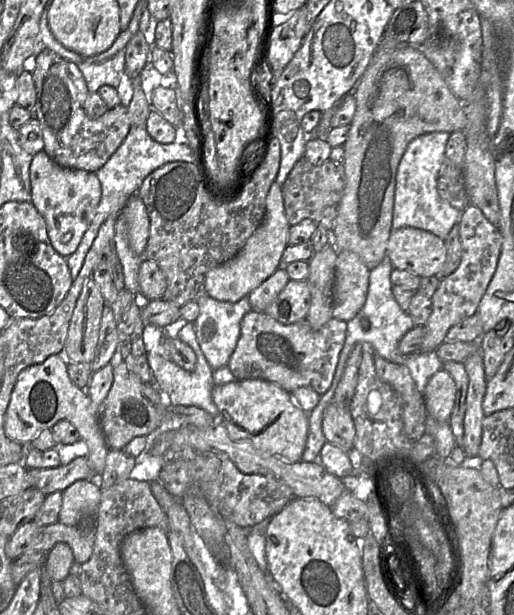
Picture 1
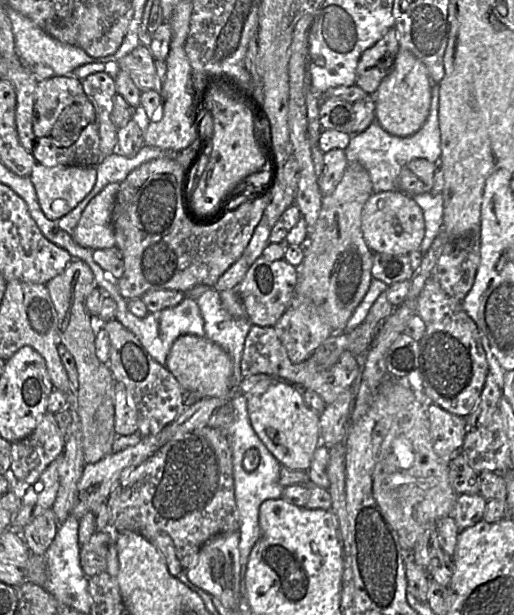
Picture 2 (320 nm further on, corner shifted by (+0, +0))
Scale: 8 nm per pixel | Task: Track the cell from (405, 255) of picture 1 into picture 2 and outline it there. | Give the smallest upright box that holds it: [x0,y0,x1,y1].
[361,190,425,255]

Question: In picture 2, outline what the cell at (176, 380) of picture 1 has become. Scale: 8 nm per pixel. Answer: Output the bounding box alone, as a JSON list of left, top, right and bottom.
[104,287,205,366]

